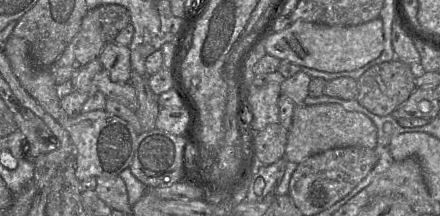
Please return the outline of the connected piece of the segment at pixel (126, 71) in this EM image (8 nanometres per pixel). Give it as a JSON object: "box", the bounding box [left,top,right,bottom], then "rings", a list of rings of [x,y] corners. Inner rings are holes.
{"box":[98,42,131,82],"rings":[[[114,42],[106,43],[98,59],[113,82],[130,82],[131,58],[129,46],[118,45]]]}

